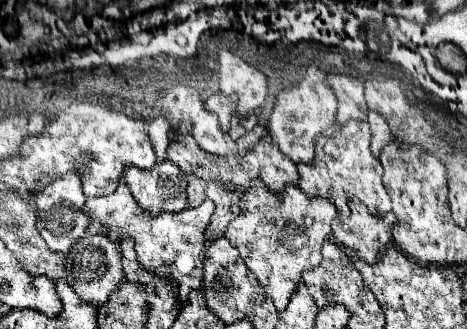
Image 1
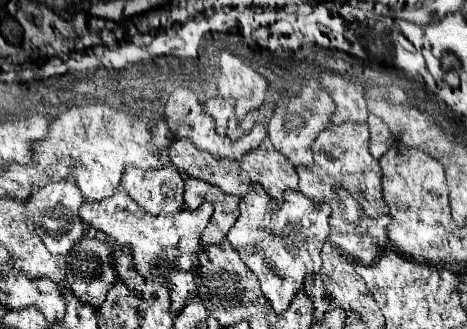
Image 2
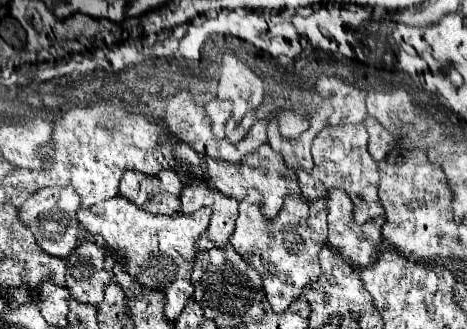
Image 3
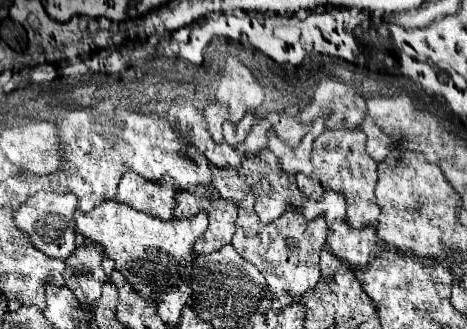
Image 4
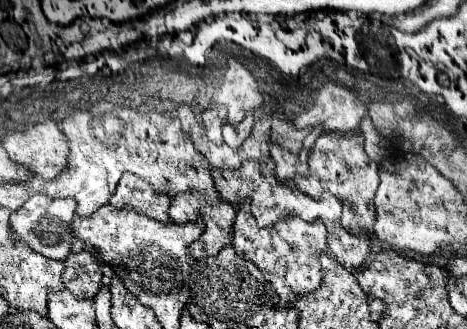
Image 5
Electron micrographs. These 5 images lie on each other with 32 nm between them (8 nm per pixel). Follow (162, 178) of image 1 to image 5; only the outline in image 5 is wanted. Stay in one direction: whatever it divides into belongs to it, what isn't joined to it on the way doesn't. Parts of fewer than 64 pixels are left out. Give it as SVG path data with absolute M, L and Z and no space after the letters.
M124 174L118 182L116 194L112 196L110 204L118 208L132 208L136 212L144 212L146 216L152 216L154 220L168 222L168 208L170 208L170 196L166 192L154 190L146 180L134 176L134 174Z

